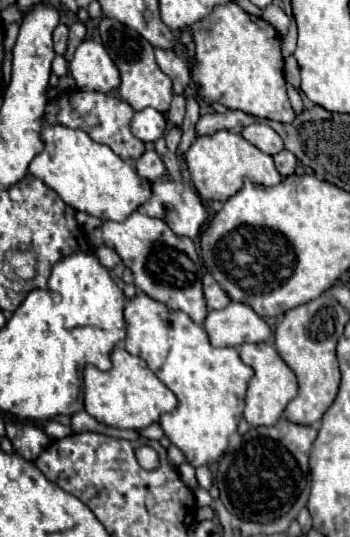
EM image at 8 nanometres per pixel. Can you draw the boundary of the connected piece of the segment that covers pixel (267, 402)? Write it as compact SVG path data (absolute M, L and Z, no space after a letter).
M267 342L243 344L239 350L239 356L247 366L251 366L255 370L255 376L251 378L249 388L247 388L243 416L255 428L257 426L271 426L283 414L287 402L297 394L297 378L295 378L293 370L283 362L283 358L277 354L275 346L271 346Z

